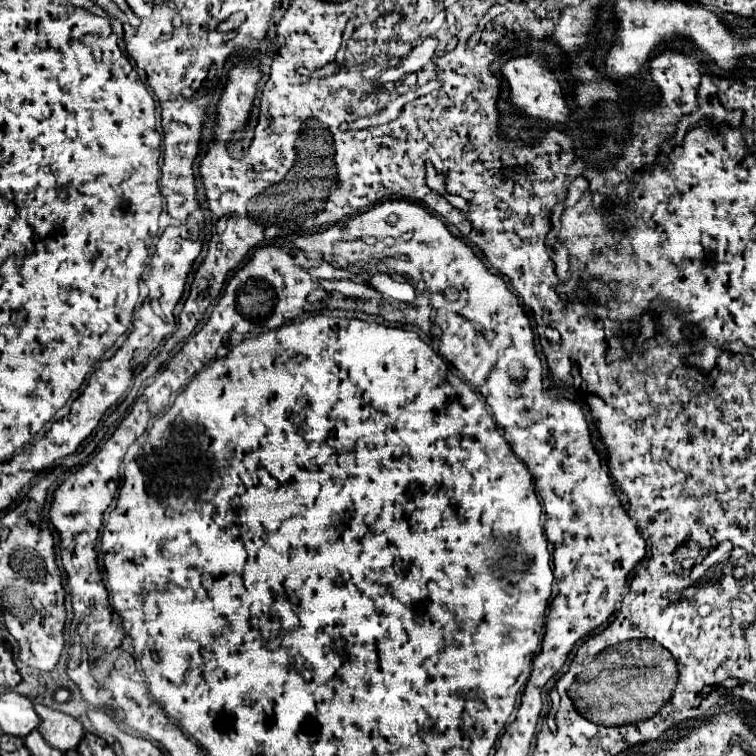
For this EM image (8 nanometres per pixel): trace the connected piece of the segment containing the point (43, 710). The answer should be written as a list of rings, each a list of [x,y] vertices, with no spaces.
[[[35,705],[35,711],[41,717],[41,725],[37,731],[43,735],[43,739],[51,747],[55,747],[59,751],[69,751],[79,745],[79,741],[85,735],[81,721],[73,719],[67,713],[49,709],[45,705]]]

